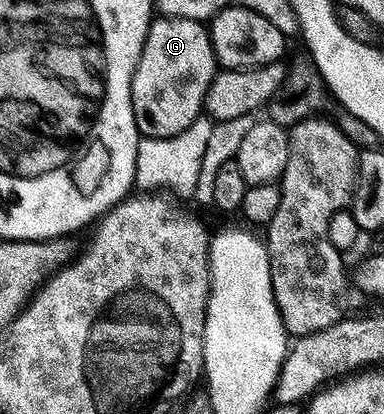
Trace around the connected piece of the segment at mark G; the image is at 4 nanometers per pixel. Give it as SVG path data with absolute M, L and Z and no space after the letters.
M155 19L147 28L141 59L131 76L135 126L145 137L172 137L204 112L207 88L217 72L208 26L202 21Z

